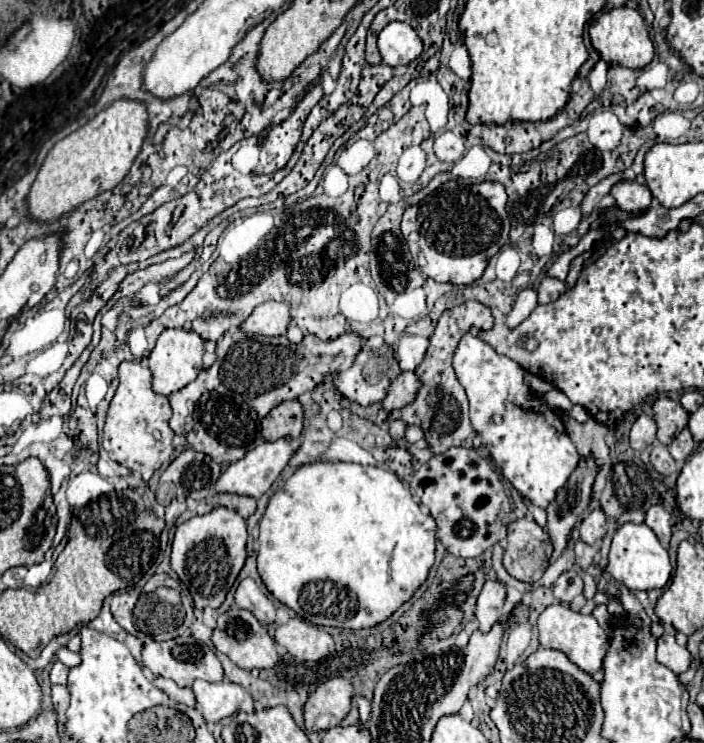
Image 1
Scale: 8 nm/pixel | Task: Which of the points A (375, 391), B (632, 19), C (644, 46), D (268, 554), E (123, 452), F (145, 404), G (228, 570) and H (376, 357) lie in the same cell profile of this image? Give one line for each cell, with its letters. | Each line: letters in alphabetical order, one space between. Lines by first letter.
A H
B C
D
E F
G

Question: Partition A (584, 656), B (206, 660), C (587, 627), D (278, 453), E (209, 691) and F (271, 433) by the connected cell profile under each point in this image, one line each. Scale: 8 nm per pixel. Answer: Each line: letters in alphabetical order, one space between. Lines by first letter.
A C
B
D
E
F

